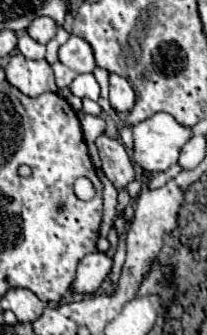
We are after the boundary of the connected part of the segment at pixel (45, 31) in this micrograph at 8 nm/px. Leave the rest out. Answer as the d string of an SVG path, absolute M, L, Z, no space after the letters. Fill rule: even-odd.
M34 18L32 24L28 26L28 34L40 42L40 44L46 44L50 38L54 38L58 26L52 18Z

